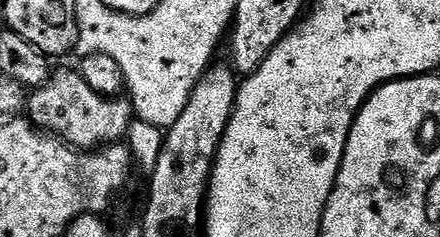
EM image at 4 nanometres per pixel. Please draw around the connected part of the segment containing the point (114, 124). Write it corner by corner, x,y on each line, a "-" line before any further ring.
75,70
52,71
50,78
30,93
25,112
40,132
48,133
56,140
80,150
94,150
122,141
131,120
133,124
131,105
126,99
108,98
89,90
89,86
85,86
85,78
81,78

